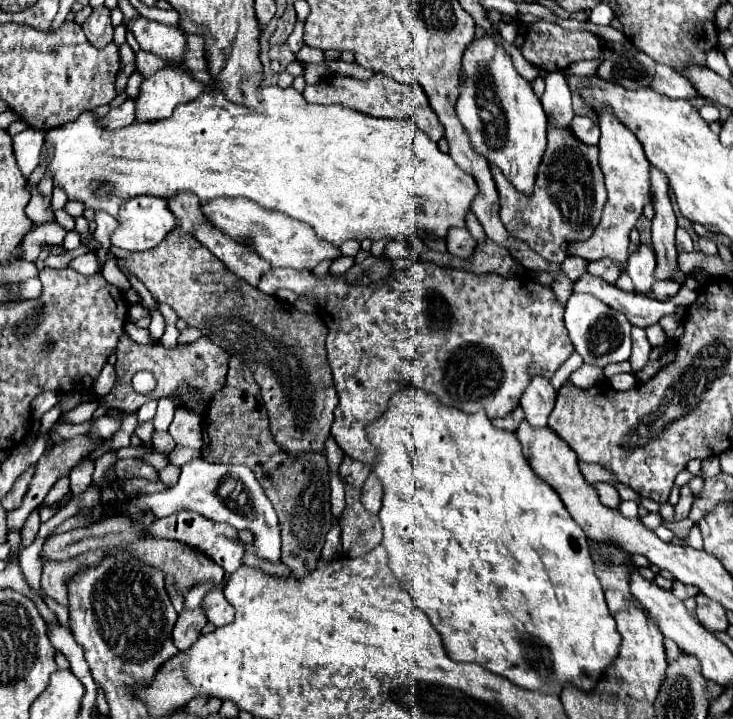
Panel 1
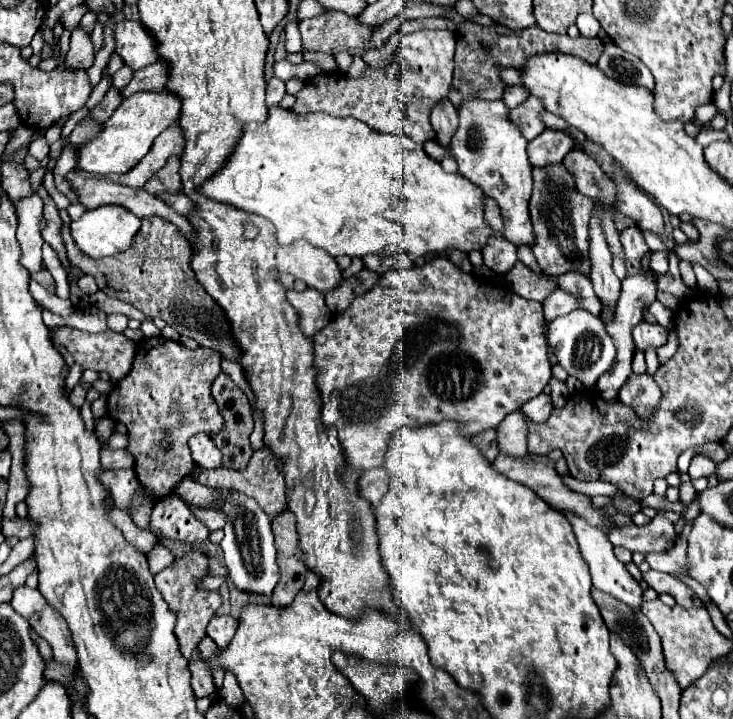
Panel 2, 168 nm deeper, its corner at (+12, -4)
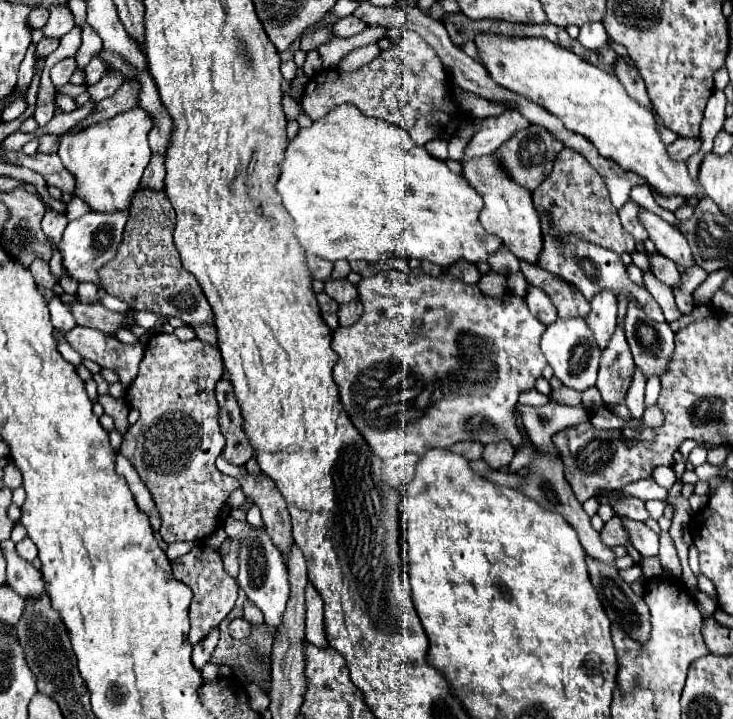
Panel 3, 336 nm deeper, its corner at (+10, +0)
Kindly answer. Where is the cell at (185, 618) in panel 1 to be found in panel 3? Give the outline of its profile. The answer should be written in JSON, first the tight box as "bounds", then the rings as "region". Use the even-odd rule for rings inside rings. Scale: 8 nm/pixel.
{"bounds":[170,546,238,646],"region":[[[196,546],[188,554],[180,556],[178,560],[172,560],[170,566],[172,566],[174,578],[184,582],[186,586],[190,586],[190,590],[194,592],[192,604],[190,604],[190,634],[188,634],[188,642],[192,646],[196,646],[234,608],[234,602],[236,602],[236,596],[238,596],[236,594],[238,592],[238,584],[236,584],[234,578],[230,578],[224,572],[220,554],[214,548],[210,548],[210,546]]]}

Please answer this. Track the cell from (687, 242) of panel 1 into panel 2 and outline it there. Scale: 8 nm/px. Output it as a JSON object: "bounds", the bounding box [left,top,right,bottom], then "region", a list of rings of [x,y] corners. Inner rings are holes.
{"bounds":[650,252,668,274],"region":[[[654,252],[650,258],[650,270],[656,274],[664,274],[668,270],[668,254],[666,252]]]}

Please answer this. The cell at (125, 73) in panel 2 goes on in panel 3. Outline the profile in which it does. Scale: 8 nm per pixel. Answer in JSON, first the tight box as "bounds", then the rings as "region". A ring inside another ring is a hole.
{"bounds":[88,72,124,102],"region":[[[108,72],[98,84],[94,84],[94,86],[88,88],[90,98],[96,100],[96,102],[100,102],[100,100],[112,96],[122,86],[122,82],[124,80],[122,80],[122,76],[118,76],[118,72]]]}

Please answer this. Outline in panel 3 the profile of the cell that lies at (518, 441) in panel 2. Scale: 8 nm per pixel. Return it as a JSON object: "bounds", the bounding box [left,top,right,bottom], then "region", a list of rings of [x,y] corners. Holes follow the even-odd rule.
{"bounds":[482,440,514,468],"region":[[[500,440],[496,444],[488,444],[484,448],[484,456],[482,456],[492,468],[502,468],[508,466],[514,458],[514,446],[508,440]]]}

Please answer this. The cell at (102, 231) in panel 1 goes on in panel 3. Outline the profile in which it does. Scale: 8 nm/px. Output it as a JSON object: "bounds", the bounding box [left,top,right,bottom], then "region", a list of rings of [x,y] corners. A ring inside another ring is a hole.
{"bounds":[78,282,98,304],"region":[[[82,282],[78,286],[78,294],[80,294],[80,302],[86,302],[86,304],[92,304],[96,300],[96,292],[98,292],[98,286],[96,284],[90,284],[90,282]]]}

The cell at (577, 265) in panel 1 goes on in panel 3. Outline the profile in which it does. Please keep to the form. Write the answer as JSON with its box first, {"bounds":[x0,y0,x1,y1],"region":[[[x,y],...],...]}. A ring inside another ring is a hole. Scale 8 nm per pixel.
{"bounds":[508,272,530,296],"region":[[[516,272],[514,276],[508,276],[508,288],[516,294],[516,296],[526,296],[526,292],[528,292],[528,288],[530,288],[530,284],[528,284],[528,280],[524,278],[524,274],[522,272]]]}

